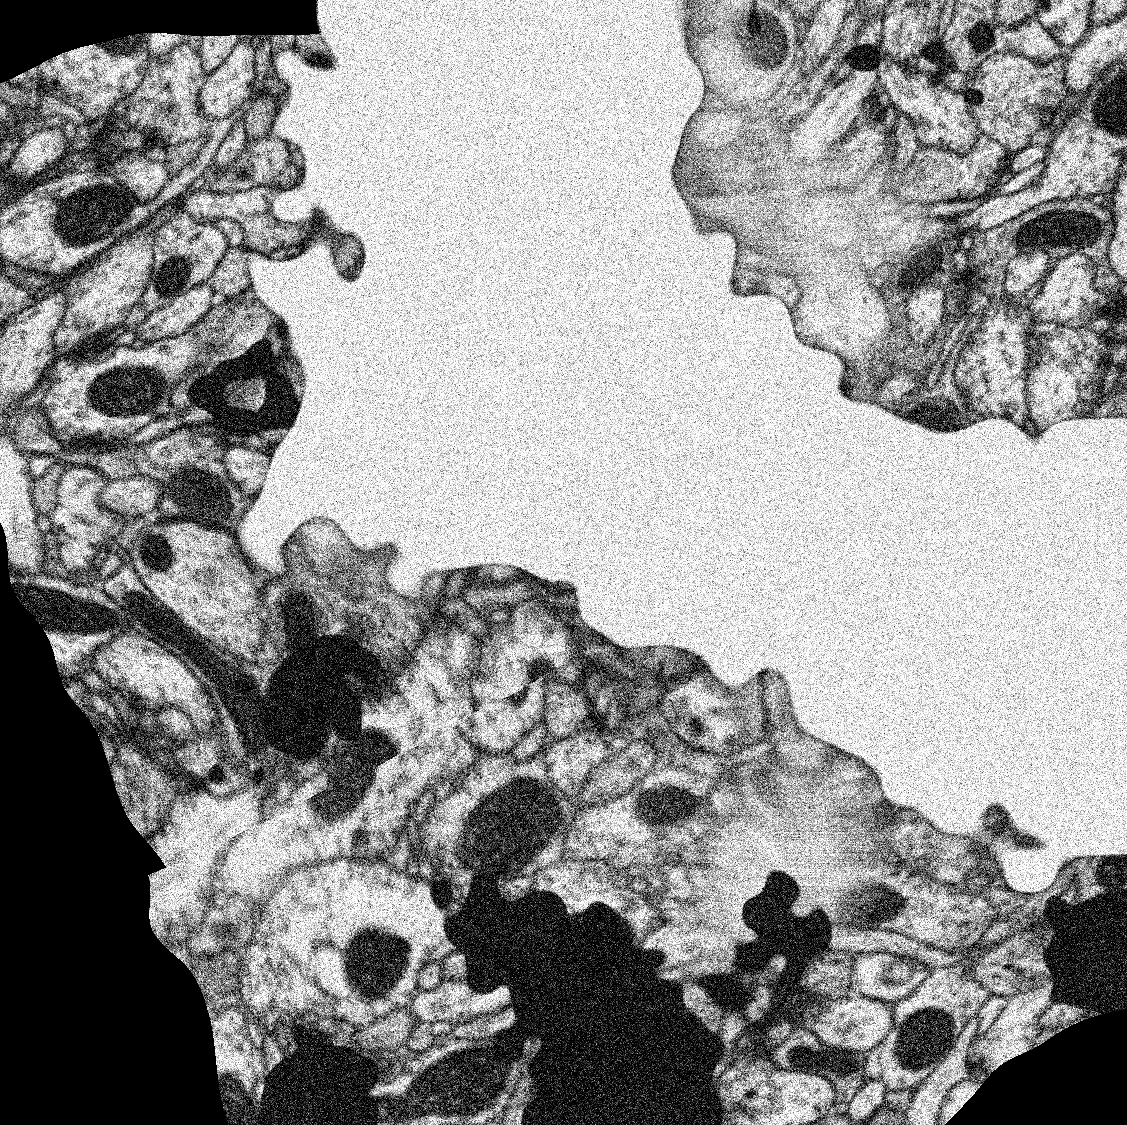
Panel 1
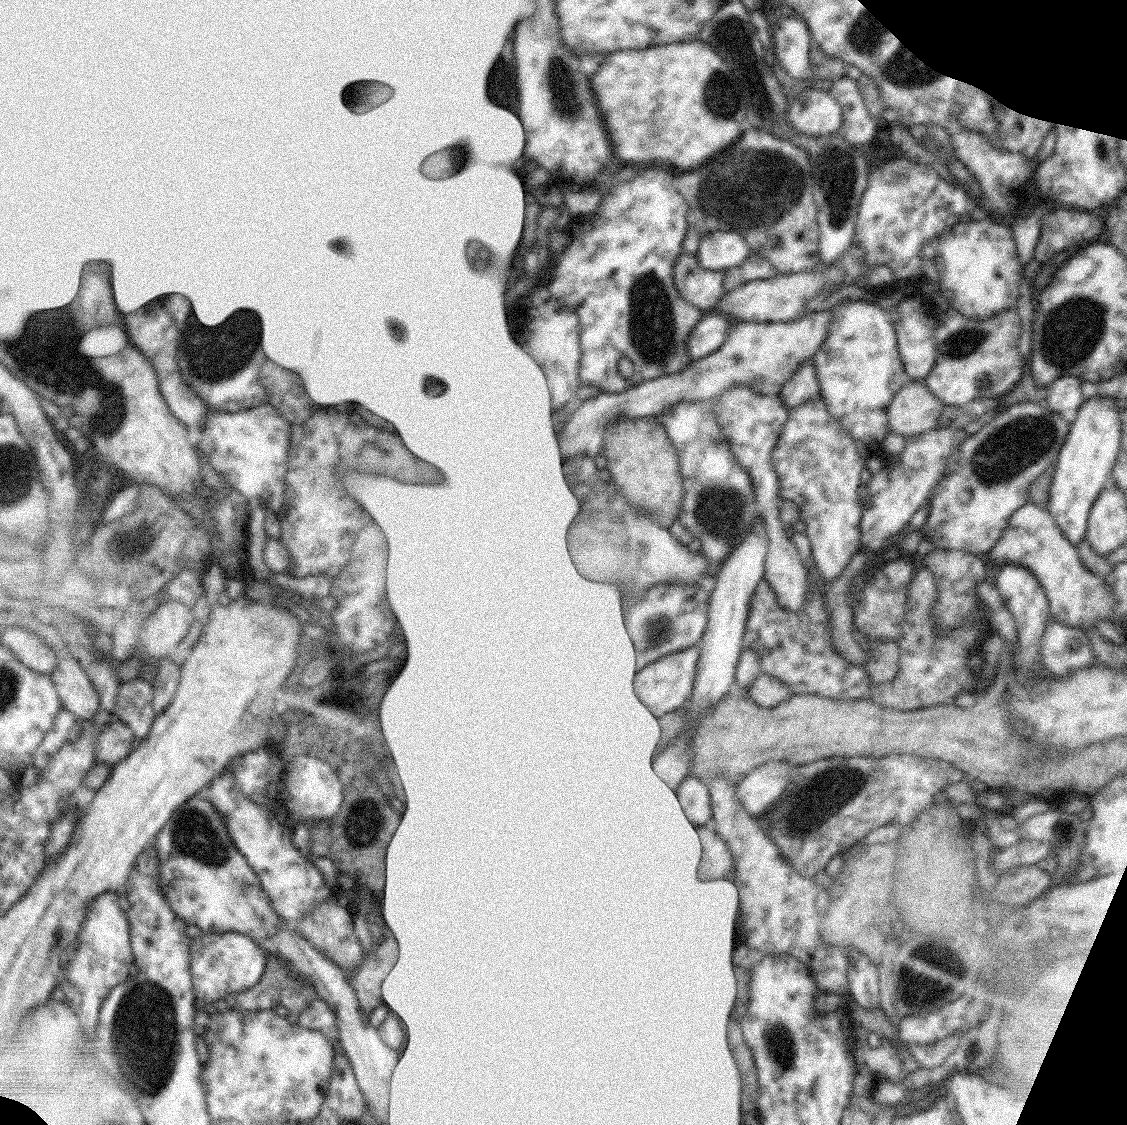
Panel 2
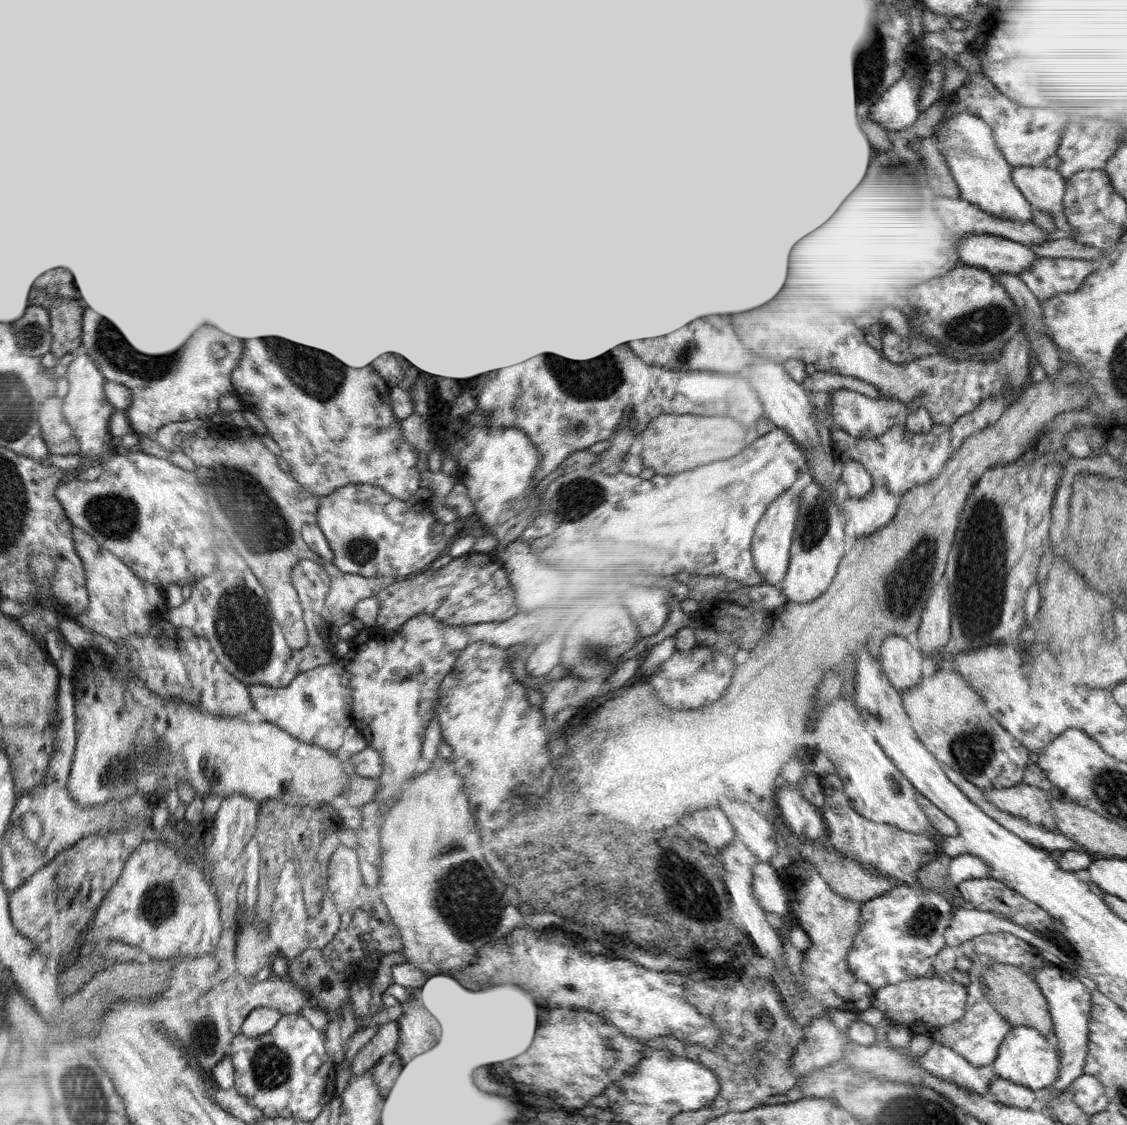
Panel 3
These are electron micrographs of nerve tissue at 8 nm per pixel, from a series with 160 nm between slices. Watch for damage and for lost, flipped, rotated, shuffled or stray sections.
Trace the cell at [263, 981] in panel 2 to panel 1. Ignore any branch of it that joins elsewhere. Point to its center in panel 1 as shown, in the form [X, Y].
[1070, 226]

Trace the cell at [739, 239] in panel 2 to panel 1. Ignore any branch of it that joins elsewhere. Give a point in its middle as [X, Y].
[255, 472]

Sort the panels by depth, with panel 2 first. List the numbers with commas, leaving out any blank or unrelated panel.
2, 3, 1

